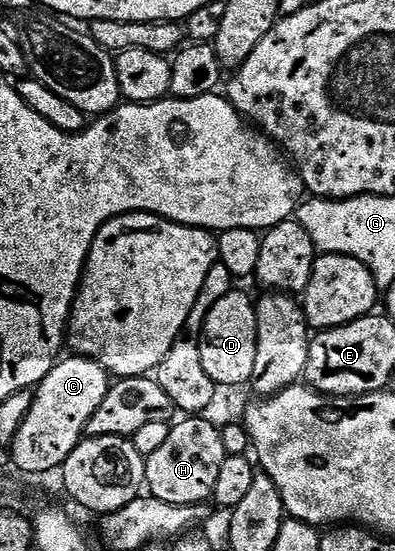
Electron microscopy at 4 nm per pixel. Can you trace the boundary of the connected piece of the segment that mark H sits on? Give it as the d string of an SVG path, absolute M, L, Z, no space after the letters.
M188 415L177 420L171 426L166 443L144 462L147 492L167 505L203 506L204 500L207 502L211 498L226 454L220 429L204 420L208 419L200 415Z

